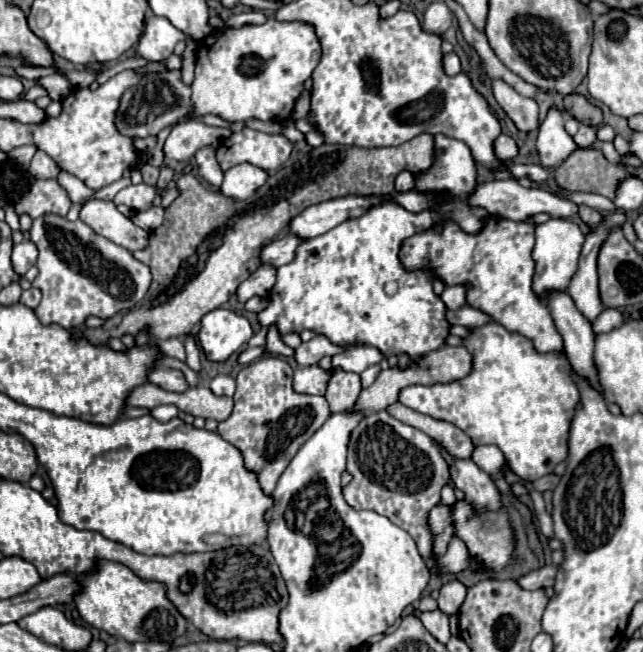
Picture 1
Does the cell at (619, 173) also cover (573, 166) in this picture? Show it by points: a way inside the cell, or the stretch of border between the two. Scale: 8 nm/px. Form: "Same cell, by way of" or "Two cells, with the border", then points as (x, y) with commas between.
Same cell, by way of (596, 173)

